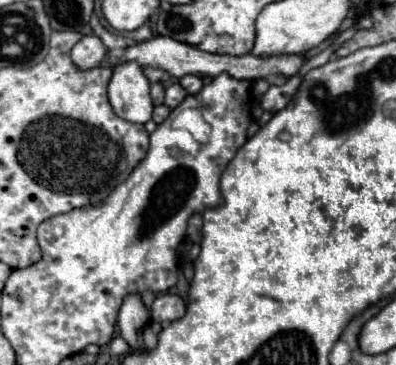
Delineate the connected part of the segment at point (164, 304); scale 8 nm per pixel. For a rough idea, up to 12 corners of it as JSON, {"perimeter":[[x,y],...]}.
{"perimeter":[[157,295],[151,319],[169,323],[185,315],[181,297]]}

